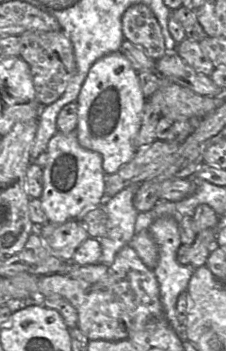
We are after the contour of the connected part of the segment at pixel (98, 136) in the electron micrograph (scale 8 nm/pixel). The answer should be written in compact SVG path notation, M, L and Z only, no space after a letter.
M122 52L108 54L91 66L76 101L78 124L75 133L79 144L102 155L102 168L107 175L116 173L136 153L135 138L146 103L138 72Z

